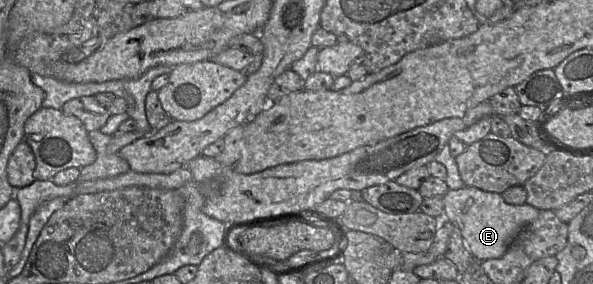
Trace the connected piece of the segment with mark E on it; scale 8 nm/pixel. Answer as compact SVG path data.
M471 186L449 189L443 196L443 201L444 217L459 229L469 251L480 261L503 256L517 234L534 221L540 212L526 203L508 204L500 193L487 192Z

